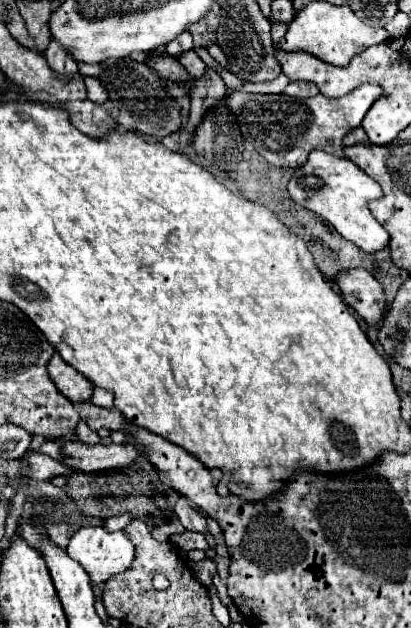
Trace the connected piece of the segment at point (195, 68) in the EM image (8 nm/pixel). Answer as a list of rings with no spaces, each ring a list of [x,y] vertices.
[[[189,51],[189,53],[181,53],[181,57],[179,57],[179,61],[181,61],[181,65],[193,75],[193,77],[201,77],[201,75],[205,75],[205,63],[197,57],[197,53],[195,51]]]

